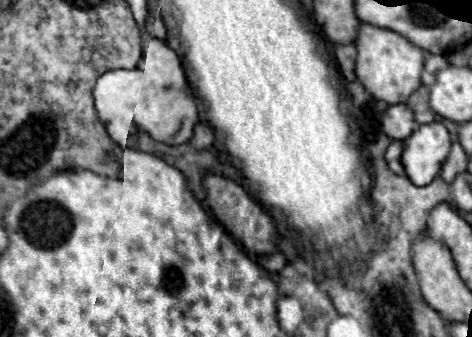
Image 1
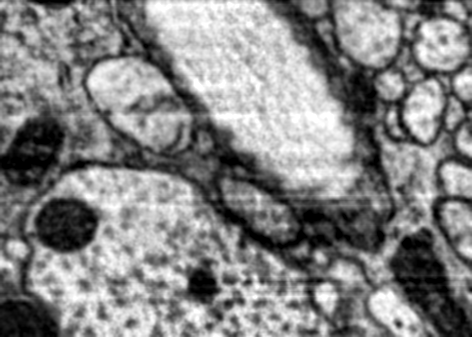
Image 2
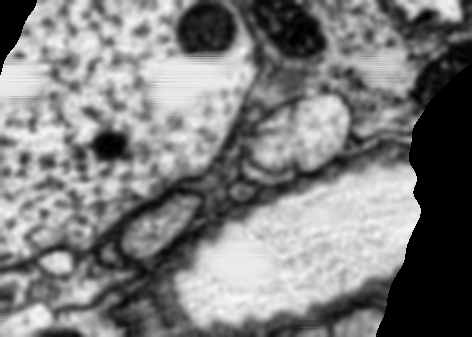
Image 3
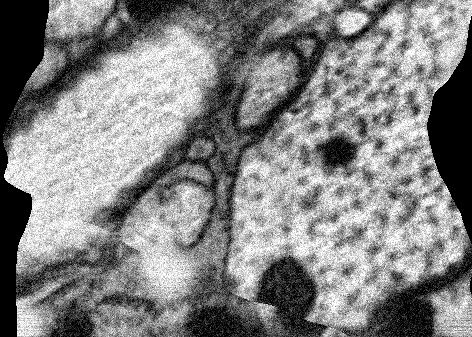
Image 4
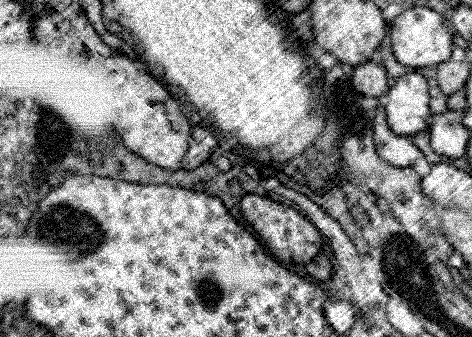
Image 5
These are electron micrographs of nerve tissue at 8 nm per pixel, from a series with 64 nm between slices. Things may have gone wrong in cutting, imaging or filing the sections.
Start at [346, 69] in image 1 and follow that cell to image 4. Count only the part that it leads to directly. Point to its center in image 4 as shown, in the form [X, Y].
[77, 48]

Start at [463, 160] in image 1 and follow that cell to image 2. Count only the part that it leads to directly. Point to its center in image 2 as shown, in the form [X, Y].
[456, 111]

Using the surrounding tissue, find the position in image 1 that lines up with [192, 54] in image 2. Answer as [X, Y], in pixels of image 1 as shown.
[209, 50]

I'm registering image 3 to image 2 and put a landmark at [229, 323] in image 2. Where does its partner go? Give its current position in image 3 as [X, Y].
[61, 162]

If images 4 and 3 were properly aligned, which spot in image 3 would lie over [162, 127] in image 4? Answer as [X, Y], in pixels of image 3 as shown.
[270, 226]

